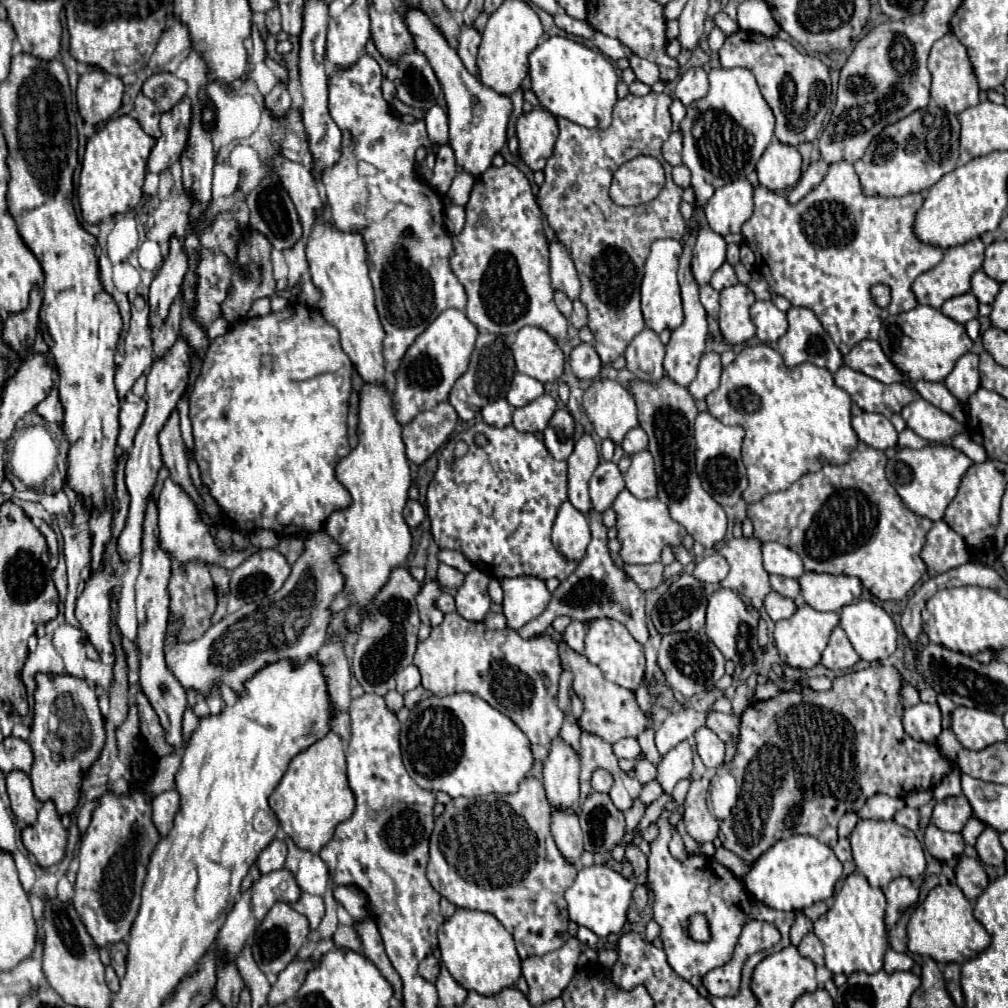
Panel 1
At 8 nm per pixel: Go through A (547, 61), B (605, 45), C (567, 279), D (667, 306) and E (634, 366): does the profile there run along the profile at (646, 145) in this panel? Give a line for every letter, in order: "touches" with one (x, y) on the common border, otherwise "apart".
A: touches (585, 126)
B: apart
C: touches (573, 262)
D: touches (643, 273)
E: touches (633, 339)

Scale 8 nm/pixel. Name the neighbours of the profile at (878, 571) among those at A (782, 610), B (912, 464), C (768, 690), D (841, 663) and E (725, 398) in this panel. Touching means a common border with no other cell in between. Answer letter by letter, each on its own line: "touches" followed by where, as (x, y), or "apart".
A: apart
B: touches (900, 497)
C: apart
D: apart
E: touches (805, 474)

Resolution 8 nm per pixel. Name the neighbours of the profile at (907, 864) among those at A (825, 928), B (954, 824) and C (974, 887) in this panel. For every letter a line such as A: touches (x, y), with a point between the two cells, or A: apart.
A: touches (868, 881)
B: apart
C: apart

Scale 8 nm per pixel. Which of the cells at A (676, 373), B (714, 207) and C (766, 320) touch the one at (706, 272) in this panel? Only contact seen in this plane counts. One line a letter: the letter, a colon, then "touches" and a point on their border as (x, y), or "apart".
A: touches (690, 261)
B: touches (716, 232)
C: apart

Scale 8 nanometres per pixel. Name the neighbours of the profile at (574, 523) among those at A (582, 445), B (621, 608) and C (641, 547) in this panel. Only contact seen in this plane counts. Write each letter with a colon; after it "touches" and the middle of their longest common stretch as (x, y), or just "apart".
A: touches (576, 509)
B: touches (590, 540)
C: apart

